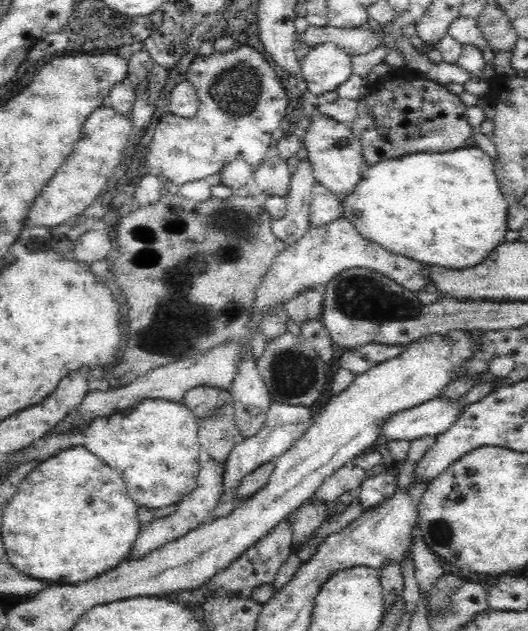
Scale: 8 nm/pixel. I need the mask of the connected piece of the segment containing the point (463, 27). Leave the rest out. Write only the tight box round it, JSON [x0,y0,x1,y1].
[447,16,495,70]

